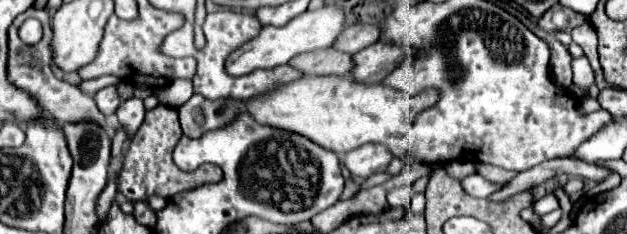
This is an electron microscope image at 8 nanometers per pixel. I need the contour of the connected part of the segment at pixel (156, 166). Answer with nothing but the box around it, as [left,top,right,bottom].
[119,106,223,200]

